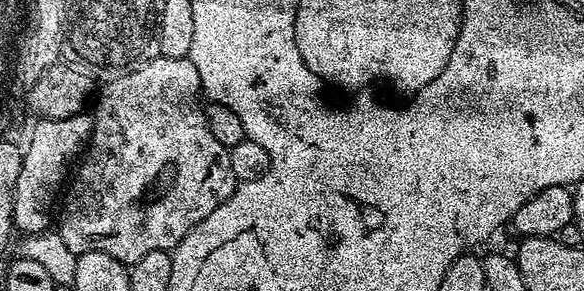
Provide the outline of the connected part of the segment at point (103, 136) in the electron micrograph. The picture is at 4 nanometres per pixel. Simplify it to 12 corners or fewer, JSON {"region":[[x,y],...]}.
{"region":[[159,55],[94,100],[57,233],[174,251],[235,192],[199,70]]}

